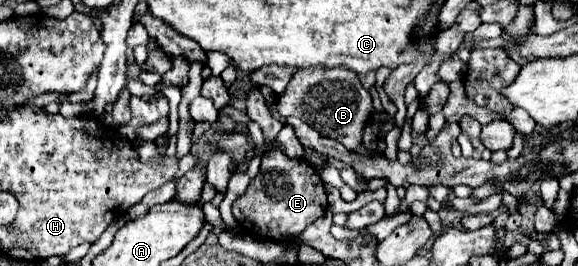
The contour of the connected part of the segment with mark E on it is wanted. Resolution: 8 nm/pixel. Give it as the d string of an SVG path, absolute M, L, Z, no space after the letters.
M271 150L261 158L257 176L249 182L243 196L233 202L233 216L247 234L277 240L283 236L299 236L305 226L321 218L327 210L327 192L319 174L305 158L287 158Z

